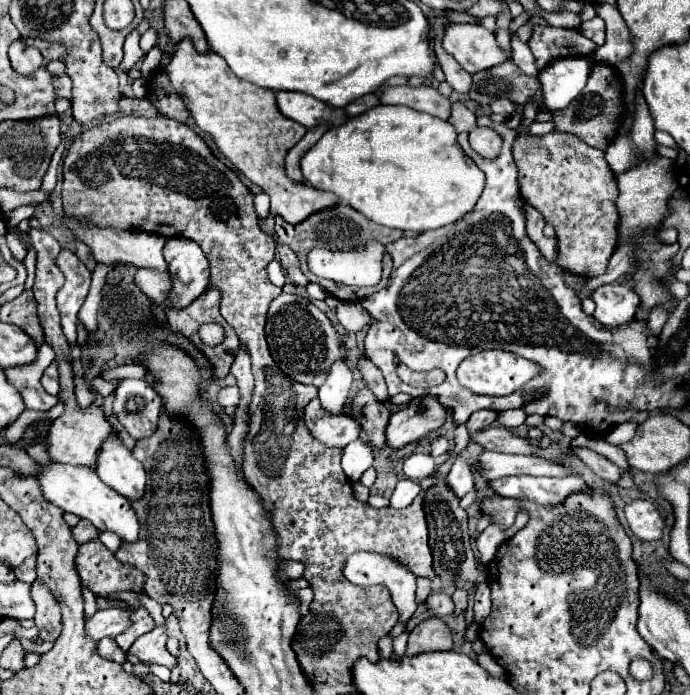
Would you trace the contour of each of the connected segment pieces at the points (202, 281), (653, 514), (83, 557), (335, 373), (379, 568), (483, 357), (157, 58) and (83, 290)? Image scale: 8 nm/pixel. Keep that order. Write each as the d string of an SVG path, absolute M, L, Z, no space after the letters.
M167 238L163 258L173 282L169 304L175 310L183 310L205 292L209 282L209 262L203 258L201 248L187 238Z
M633 500L625 506L625 516L633 534L641 540L659 540L665 528L663 518L649 500Z
M99 540L79 546L77 572L81 582L89 586L95 596L109 596L113 592L143 592L145 574L133 566L129 568L121 564Z
M337 360L327 374L325 384L319 388L319 400L325 406L325 410L329 410L331 414L337 412L341 414L349 398L351 384L353 384L353 374L349 366L345 364L345 360Z
M355 552L347 558L343 574L349 582L357 586L375 586L383 584L391 592L391 600L397 606L399 620L403 626L411 620L417 610L415 602L415 580L409 570L397 566L393 558L381 558L381 554Z
M485 350L481 354L465 358L459 366L459 382L477 394L491 394L491 396L507 396L527 384L531 378L539 374L535 362L529 362L517 354L509 354L503 350Z
M153 48L145 58L143 58L143 64L141 64L141 72L143 72L143 78L149 78L149 74L153 74L153 70L159 66L159 62L161 62L161 56L163 56L163 52L161 52L161 48Z
M61 250L59 256L55 258L55 264L65 274L65 284L57 292L57 308L61 312L63 334L65 334L67 342L73 344L77 340L75 320L77 320L77 312L89 292L91 272L71 250Z

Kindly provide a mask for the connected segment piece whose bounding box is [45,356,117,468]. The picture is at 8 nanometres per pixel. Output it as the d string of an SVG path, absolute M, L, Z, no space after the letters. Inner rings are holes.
M60 356L57 358L58 371L60 380L59 394L67 394L67 410L51 422L49 432L47 432L47 442L49 442L49 454L53 458L53 462L61 462L61 464L73 464L73 466L89 466L95 468L97 466L97 454L101 450L101 444L111 436L117 434L115 426L107 420L105 412L101 406L87 406L81 408L77 404L74 394L73 371L69 357Z

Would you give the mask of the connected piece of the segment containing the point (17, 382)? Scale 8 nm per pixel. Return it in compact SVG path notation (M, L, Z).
M43 344L37 356L37 362L33 366L19 366L13 370L5 370L7 380L21 392L23 402L29 410L51 410L59 398L51 396L45 392L45 388L41 386L41 374L43 370L55 360L55 350L49 344Z

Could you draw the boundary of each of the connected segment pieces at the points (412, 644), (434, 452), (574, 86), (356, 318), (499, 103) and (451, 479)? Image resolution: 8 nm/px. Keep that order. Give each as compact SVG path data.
M427 618L415 630L409 632L405 656L437 652L437 650L451 650L451 648L453 648L451 630L439 618Z
M435 436L435 438L431 438L431 442L429 442L429 454L431 454L433 458L437 458L437 456L441 456L441 454L445 454L445 452L449 452L449 440L447 440L445 436Z
M561 58L561 62L547 66L539 74L545 108L553 112L569 106L569 102L585 88L591 68L593 62L589 58Z
M339 302L335 306L337 320L347 332L359 332L372 322L371 316L359 302Z
M494 98L490 107L493 113L505 116L510 115L515 110L514 104L506 98Z
M455 458L451 470L445 478L445 484L449 486L449 490L457 498L463 498L469 490L473 490L473 470L471 470L471 466L463 458Z

